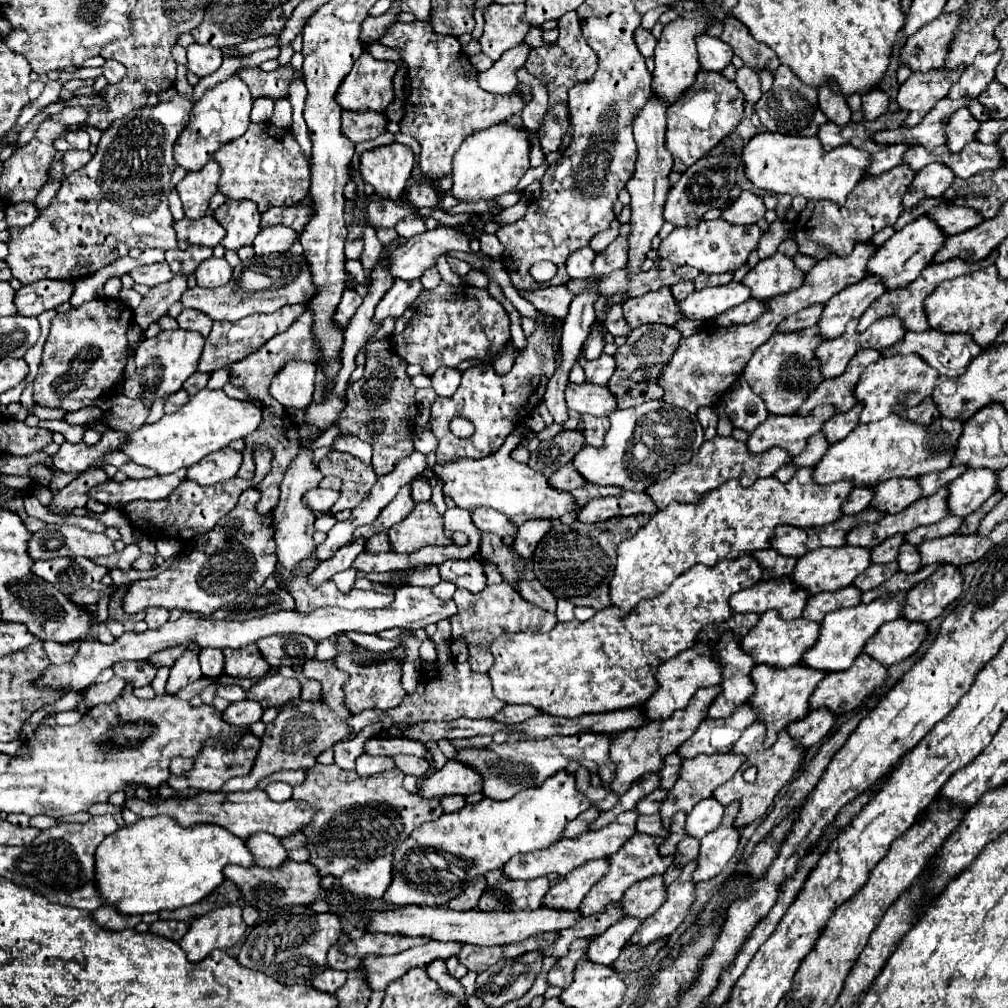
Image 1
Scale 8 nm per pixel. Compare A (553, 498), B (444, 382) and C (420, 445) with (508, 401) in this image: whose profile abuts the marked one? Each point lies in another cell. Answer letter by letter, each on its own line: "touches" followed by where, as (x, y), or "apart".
A: touches (479, 457)
B: touches (455, 390)
C: touches (435, 437)

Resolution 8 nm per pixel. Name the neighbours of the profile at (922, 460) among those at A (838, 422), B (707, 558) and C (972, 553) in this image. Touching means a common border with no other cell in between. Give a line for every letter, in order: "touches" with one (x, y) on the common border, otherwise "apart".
A: touches (845, 436)
B: touches (829, 483)
C: apart

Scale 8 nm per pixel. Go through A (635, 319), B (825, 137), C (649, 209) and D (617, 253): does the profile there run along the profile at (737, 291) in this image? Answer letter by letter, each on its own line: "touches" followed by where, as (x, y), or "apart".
A: touches (679, 310)
B: apart
C: apart
D: apart

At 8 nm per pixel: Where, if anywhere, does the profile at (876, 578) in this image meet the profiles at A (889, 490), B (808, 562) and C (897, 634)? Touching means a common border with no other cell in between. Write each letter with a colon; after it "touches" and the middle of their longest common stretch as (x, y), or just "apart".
A: apart
B: touches (860, 573)
C: apart

